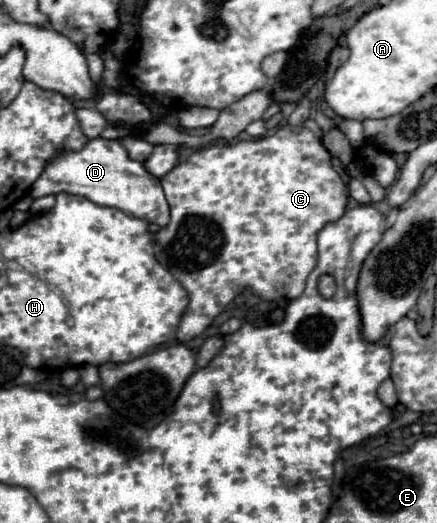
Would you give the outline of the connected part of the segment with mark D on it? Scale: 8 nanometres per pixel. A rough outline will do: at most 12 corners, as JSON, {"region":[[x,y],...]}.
{"region":[[120,140],[56,156],[30,194],[60,192],[170,222],[160,178]]}

